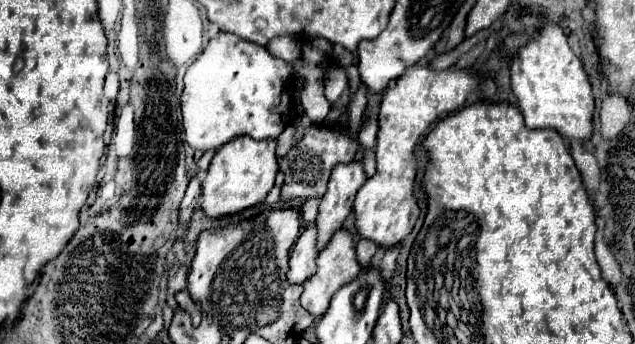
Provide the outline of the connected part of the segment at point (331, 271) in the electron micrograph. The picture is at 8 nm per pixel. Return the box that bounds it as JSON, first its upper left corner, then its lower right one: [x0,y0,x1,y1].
[302,229,360,317]

